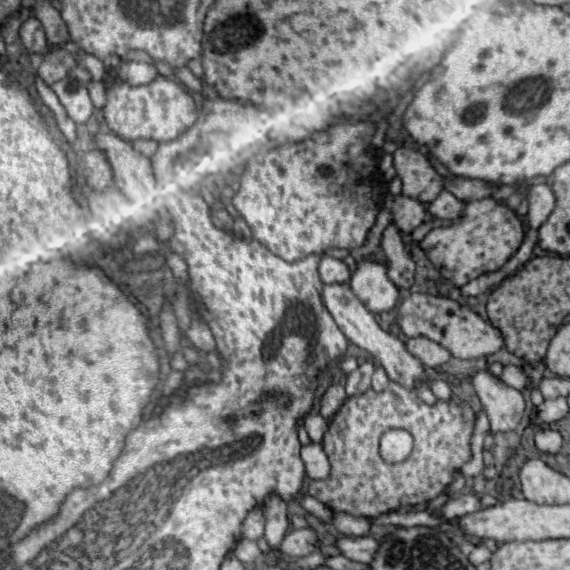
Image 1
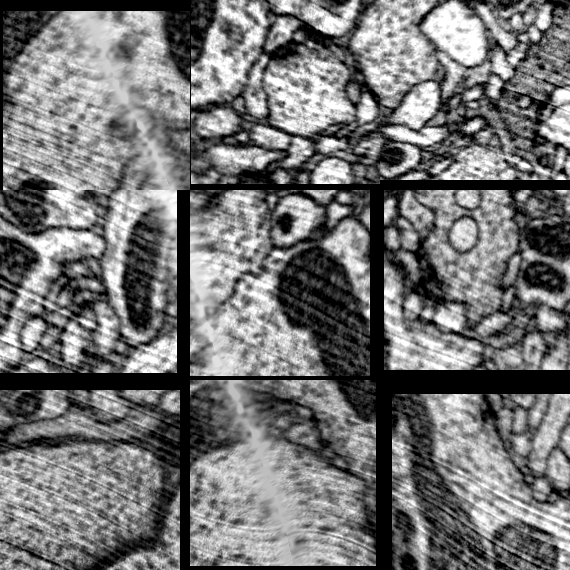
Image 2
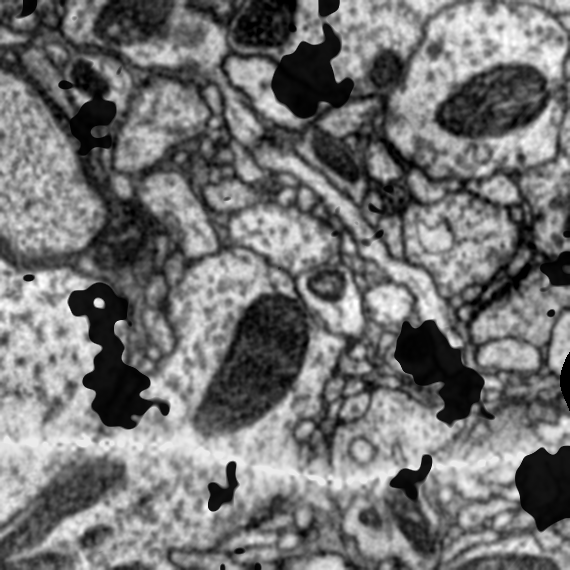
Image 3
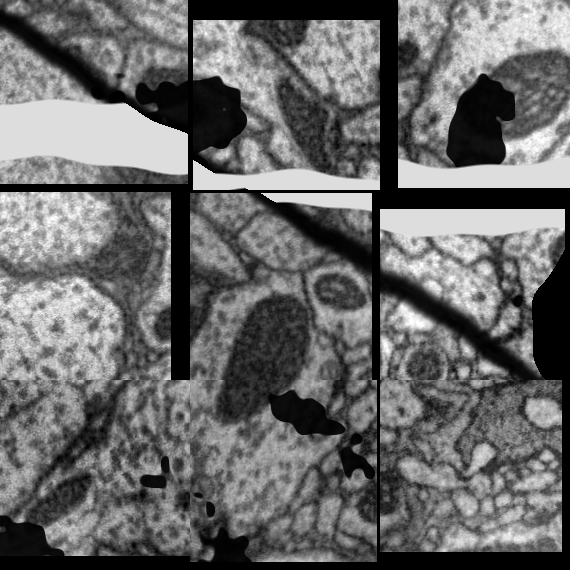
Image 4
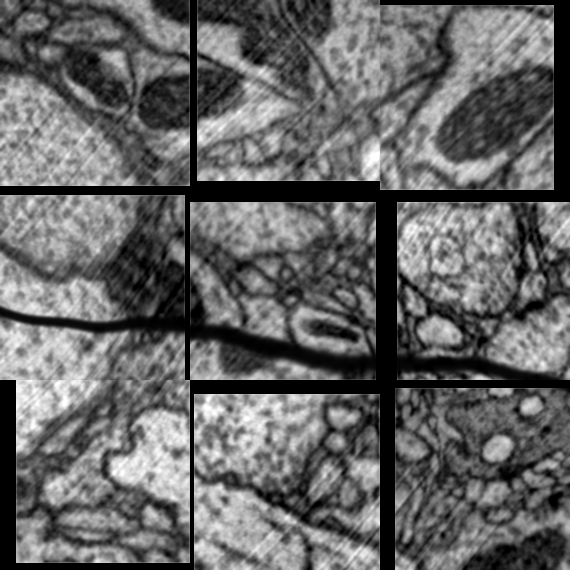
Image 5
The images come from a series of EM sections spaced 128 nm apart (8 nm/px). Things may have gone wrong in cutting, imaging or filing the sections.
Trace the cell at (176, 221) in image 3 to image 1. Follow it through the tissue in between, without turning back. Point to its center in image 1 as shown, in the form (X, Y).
(134, 174)

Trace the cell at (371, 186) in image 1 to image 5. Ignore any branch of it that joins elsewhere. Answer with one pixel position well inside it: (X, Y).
(251, 279)

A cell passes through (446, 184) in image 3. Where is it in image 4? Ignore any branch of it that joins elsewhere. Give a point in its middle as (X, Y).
(414, 244)

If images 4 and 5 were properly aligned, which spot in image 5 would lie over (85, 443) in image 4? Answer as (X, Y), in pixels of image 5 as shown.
(98, 422)

